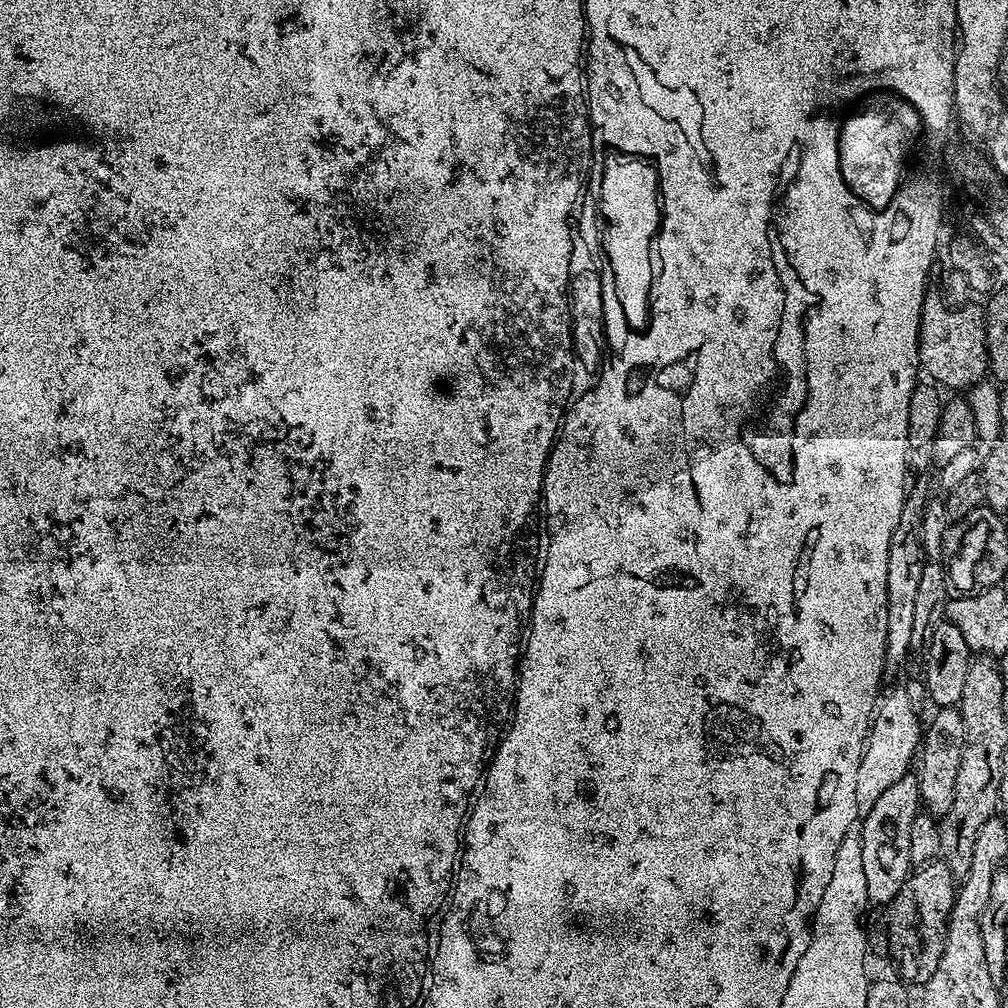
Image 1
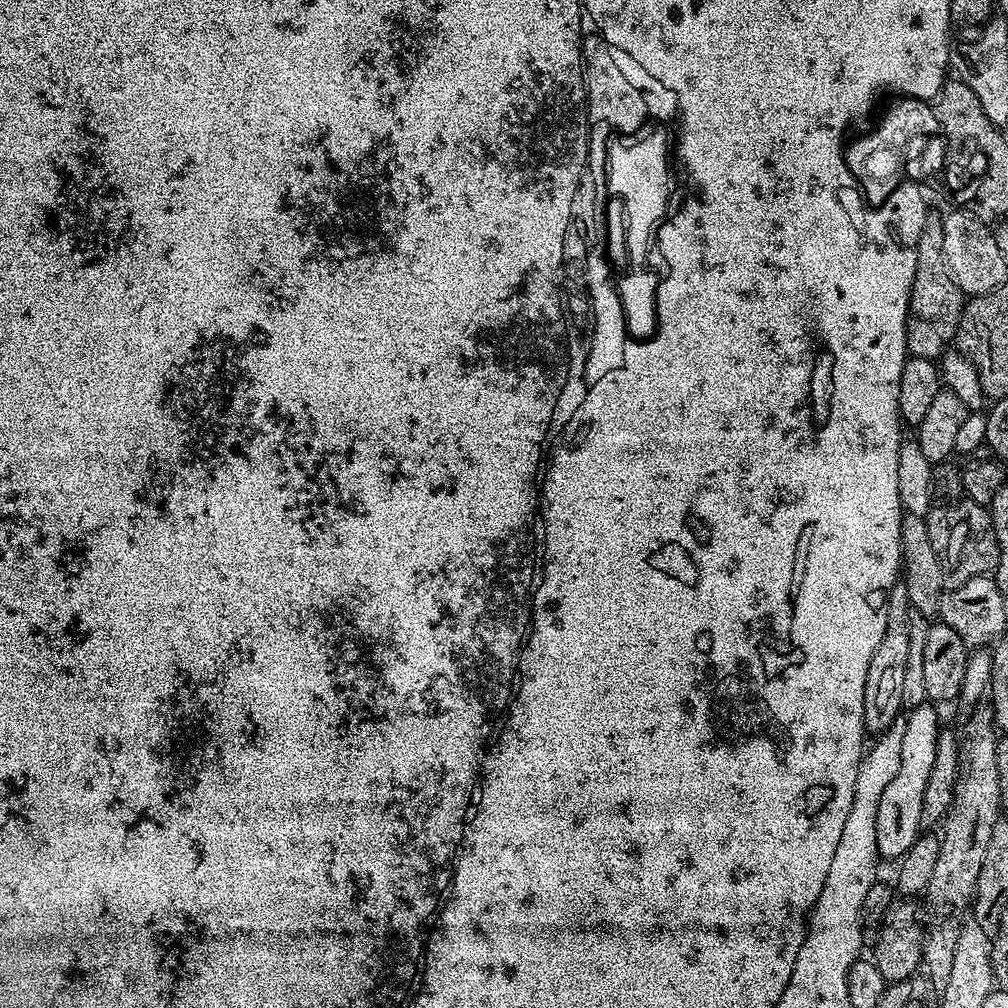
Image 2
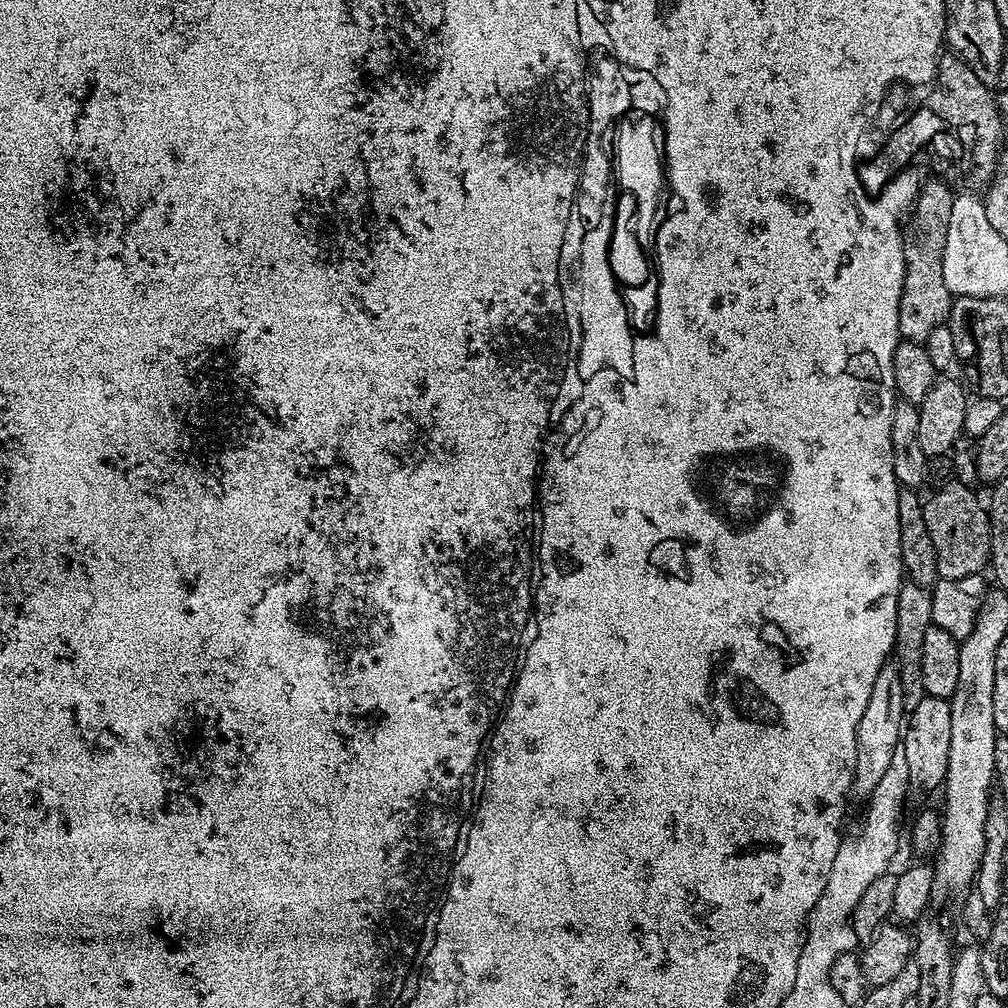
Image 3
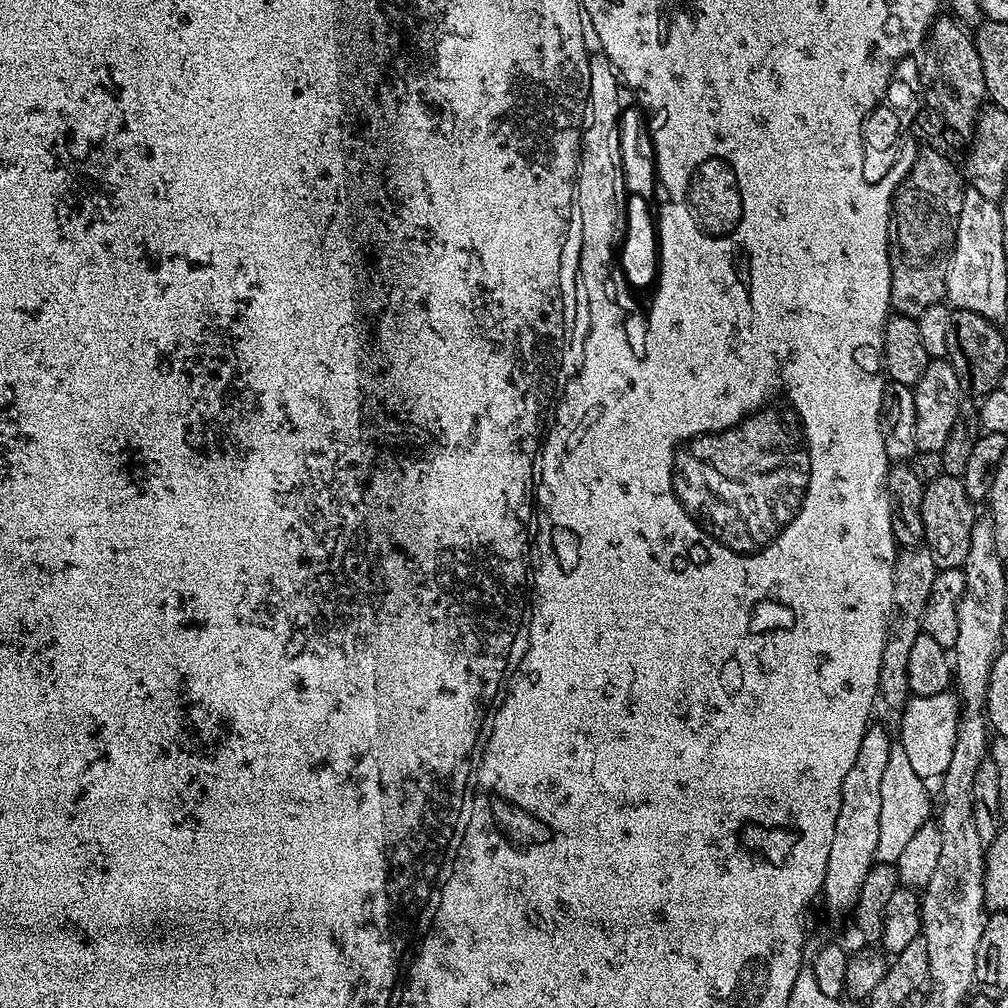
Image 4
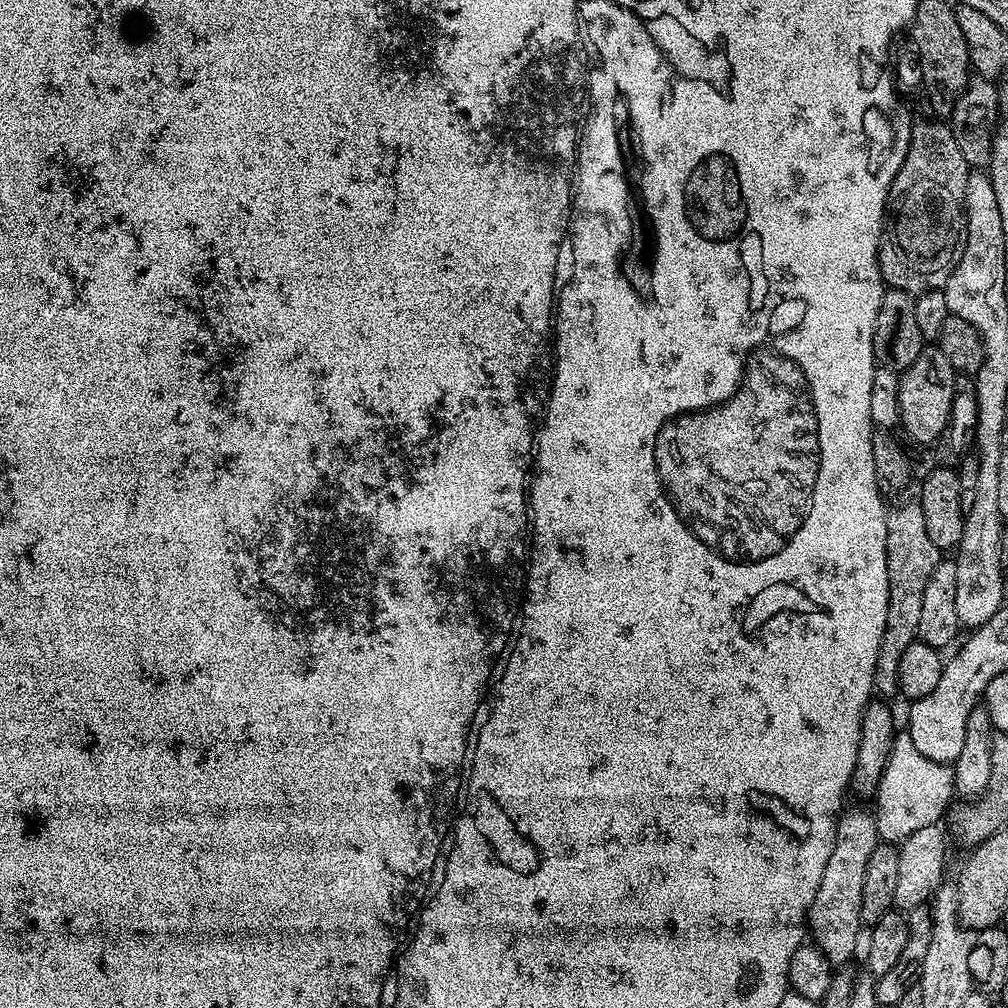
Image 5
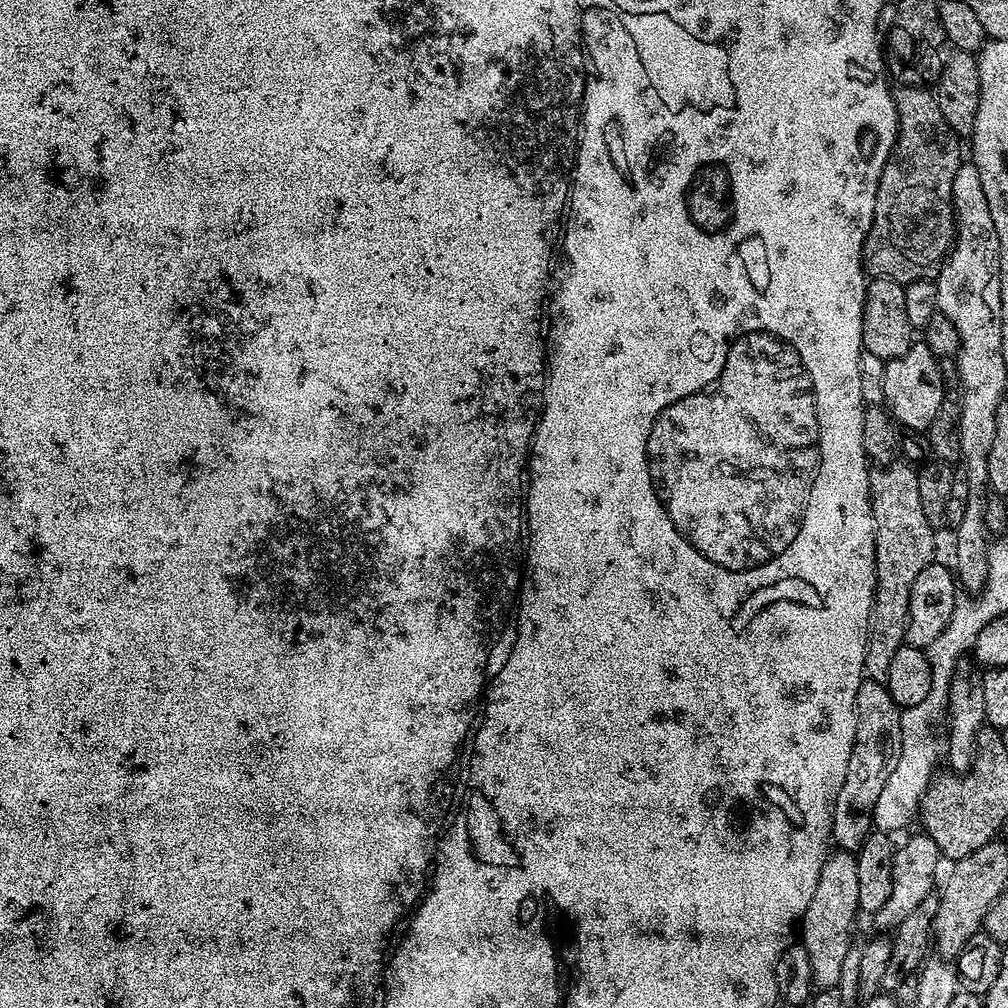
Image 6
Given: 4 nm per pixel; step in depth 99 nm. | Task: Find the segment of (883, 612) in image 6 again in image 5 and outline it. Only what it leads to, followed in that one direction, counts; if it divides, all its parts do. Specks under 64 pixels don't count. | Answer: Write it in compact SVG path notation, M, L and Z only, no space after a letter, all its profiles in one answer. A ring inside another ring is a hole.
M912 498L905 504L888 512L886 522L886 558L888 559L888 609L886 610L886 630L878 650L876 662L877 693L884 696L896 696L898 692L898 661L906 651L906 646L917 643L918 618L922 618L922 594L930 574L939 566L942 549L930 542L926 534L926 518L922 518L922 506L919 499Z

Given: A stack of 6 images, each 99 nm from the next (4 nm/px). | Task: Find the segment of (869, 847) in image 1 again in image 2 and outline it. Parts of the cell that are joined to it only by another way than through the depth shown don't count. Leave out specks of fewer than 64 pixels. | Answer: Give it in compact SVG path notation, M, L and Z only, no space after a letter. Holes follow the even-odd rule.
M925 702L907 713L908 720L903 721L902 758L898 774L894 774L894 782L886 786L882 794L882 802L878 802L876 815L876 851L892 862L905 856L914 843L922 825L922 798L926 794L926 786L930 783L930 774L934 770L934 758L938 754L938 740L942 731L940 720L931 703Z

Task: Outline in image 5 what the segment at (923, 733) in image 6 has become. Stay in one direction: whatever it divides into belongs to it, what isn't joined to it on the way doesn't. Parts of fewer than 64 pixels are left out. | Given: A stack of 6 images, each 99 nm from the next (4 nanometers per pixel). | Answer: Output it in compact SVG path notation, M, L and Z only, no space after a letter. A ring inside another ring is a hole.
M910 742L897 743L888 755L886 770L876 788L876 835L884 842L902 842L917 830L940 824L954 798L952 768L922 754Z

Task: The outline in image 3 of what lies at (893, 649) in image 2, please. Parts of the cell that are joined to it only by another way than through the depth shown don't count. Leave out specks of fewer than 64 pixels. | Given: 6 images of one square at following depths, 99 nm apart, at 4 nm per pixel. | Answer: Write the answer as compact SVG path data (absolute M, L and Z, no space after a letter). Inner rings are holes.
M885 662L874 678L874 688L870 690L870 700L866 710L862 710L862 722L858 722L856 739L856 771L852 773L852 792L855 795L871 797L881 781L882 774L890 767L890 760L898 751L902 740L902 729L906 724L906 713L902 702L902 684L900 670L895 663Z

